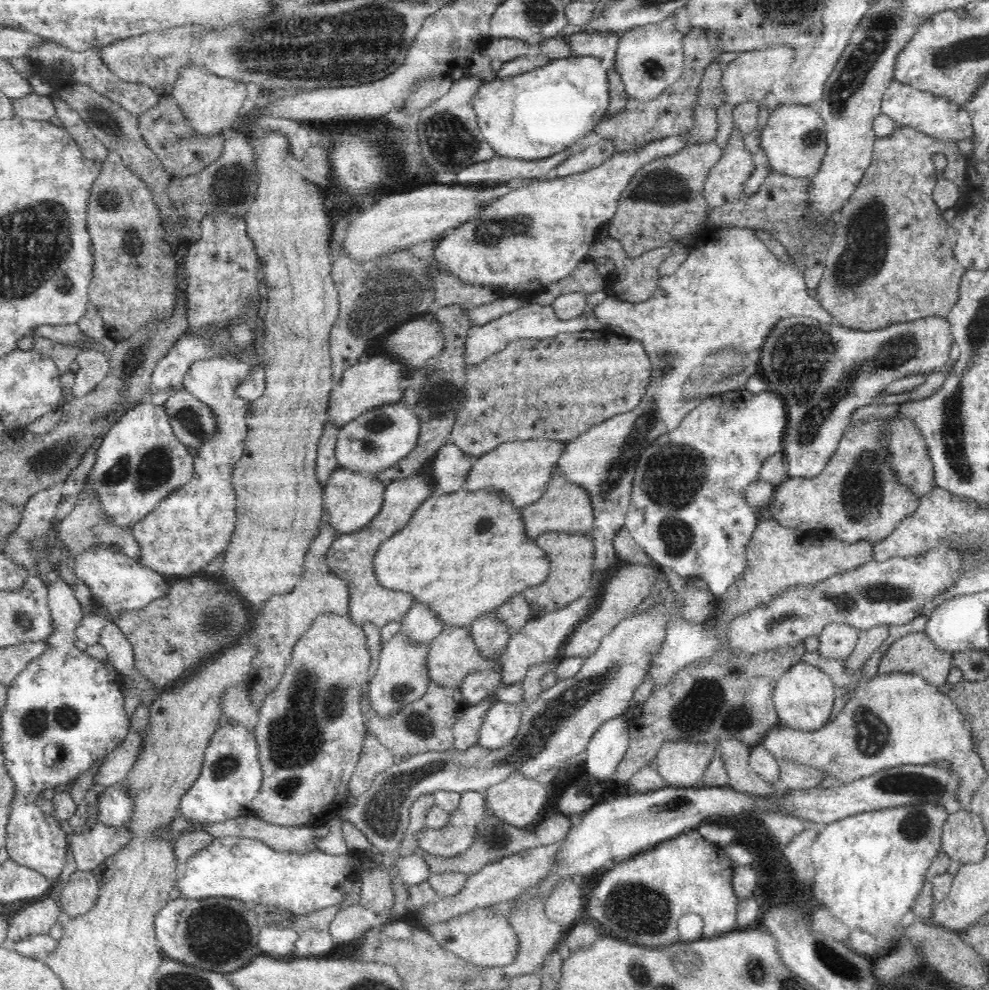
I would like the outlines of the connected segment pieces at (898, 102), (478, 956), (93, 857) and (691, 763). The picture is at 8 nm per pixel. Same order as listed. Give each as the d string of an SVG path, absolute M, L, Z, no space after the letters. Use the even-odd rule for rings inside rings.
M894 80L884 92L881 104L881 112L894 120L896 125L906 125L932 136L934 139L961 141L965 138L973 138L972 117L966 110L955 102L936 96L931 92L924 92L910 85L899 83Z
M494 906L476 908L468 914L427 925L426 930L442 949L476 966L490 968L508 966L518 955L519 940L516 931L504 913Z
M67 820L59 821L65 830L67 841L77 864L77 870L93 872L106 858L120 852L130 840L132 833L126 829L105 826L101 822L88 829L85 827L80 833L74 833Z
M667 741L658 750L653 766L670 787L702 788L702 776L716 747L714 743Z

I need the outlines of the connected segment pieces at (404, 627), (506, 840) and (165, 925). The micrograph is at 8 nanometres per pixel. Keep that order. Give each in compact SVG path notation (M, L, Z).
M415 602L400 621L400 630L405 632L407 639L413 644L430 643L446 627L435 612L430 610L429 605L421 602Z
M488 814L482 818L482 822L476 826L476 838L474 844L464 850L458 856L452 858L440 858L439 856L432 856L431 854L424 854L424 860L428 863L430 874L444 874L444 872L461 872L462 874L472 875L480 872L486 864L502 860L505 856L512 856L518 852L530 850L540 846L540 841L532 832L526 832L522 828L516 828L509 824L504 824L499 818Z
M183 896L168 901L154 919L159 950L165 957L210 972L230 973L263 954L257 946L260 916L235 898L190 900Z

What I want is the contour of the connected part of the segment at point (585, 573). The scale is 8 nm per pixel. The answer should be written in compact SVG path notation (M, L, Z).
M544 532L540 536L537 536L534 541L546 553L550 561L550 572L542 584L527 588L522 592L526 602L530 605L531 619L564 608L566 604L570 604L570 602L574 602L574 600L578 600L578 598L584 596L590 590L595 563L595 546L592 533L584 536L577 532Z

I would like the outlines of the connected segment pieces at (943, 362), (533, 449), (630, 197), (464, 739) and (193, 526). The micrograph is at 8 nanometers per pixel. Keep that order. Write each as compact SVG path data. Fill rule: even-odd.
M936 315L869 332L820 323L805 316L792 316L779 321L770 336L766 337L760 368L770 382L770 388L784 398L787 418L782 446L788 476L812 478L820 474L836 452L847 424L858 407L874 402L875 397L883 394L884 388L894 380L908 374L928 375L944 369L950 364L948 354L953 342L948 320Z
M545 438L499 444L494 450L477 457L476 464L468 473L463 486L468 492L495 488L506 499L511 500L514 506L521 509L542 496L545 486L555 474L556 464L564 451L565 441Z
M711 140L707 143L688 144L682 150L670 156L644 164L632 176L632 180L622 193L615 216L608 223L610 224L609 236L622 243L623 250L629 258L638 258L670 241L679 241L684 245L692 244L691 238L694 233L699 228L709 227L709 220L706 218L708 216L708 204L704 199L704 183L710 169L714 168L722 155L723 151L720 146L715 140Z
M490 695L479 704L470 705L454 723L453 736L455 737L454 748L463 751L477 745L479 740L482 720L497 703L498 698Z
M214 357L193 362L183 378L183 388L200 402L207 404L214 413L215 433L210 440L197 448L198 453L193 457L195 470L190 482L170 492L150 514L144 516L144 520L138 520L136 524L130 526L131 534L140 543L138 562L148 570L165 575L167 579L188 578L201 574L212 560L216 560L224 552L224 548L229 545L232 538L237 521L237 496L231 478L245 447L248 430L245 418L250 404L250 400L239 398L235 390L250 371L249 364L236 358Z

